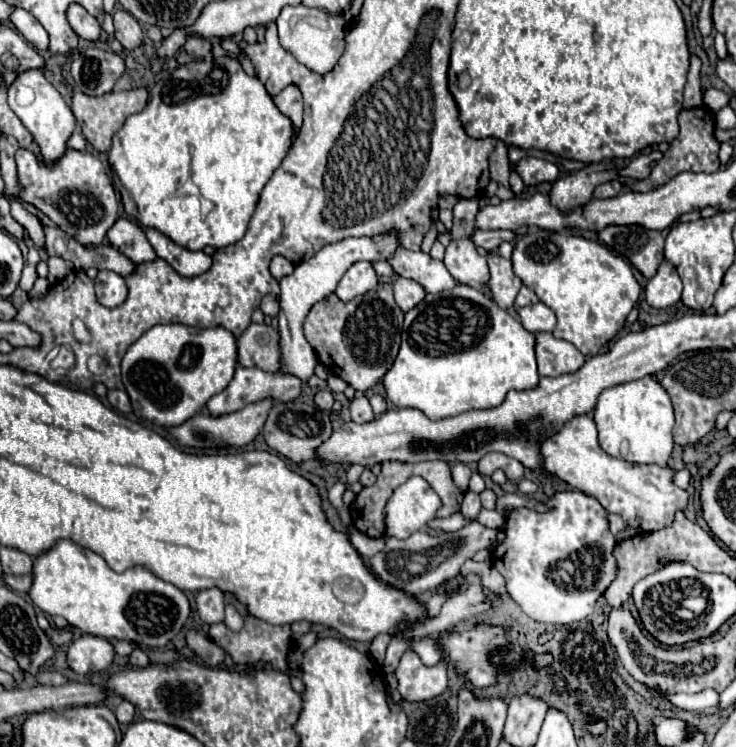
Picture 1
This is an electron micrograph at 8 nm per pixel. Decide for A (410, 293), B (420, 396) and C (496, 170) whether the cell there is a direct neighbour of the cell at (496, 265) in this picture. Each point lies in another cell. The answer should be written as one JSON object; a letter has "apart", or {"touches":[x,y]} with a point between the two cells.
{"A":"apart","B":{"touches":[499,306]},"C":"apart"}

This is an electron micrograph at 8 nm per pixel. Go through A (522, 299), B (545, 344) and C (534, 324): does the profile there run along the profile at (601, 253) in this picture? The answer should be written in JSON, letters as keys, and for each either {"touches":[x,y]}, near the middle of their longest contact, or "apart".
{"A":{"touches":[532,291]},"B":{"touches":[571,343]},"C":{"touches":[551,311]}}

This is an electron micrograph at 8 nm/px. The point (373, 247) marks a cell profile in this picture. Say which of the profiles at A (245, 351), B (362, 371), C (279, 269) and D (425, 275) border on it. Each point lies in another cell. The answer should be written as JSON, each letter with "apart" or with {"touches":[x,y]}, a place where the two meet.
{"A":{"touches":[279,349]},"B":{"touches":[303,328]},"C":{"touches":[287,275]},"D":{"touches":[394,253]}}

